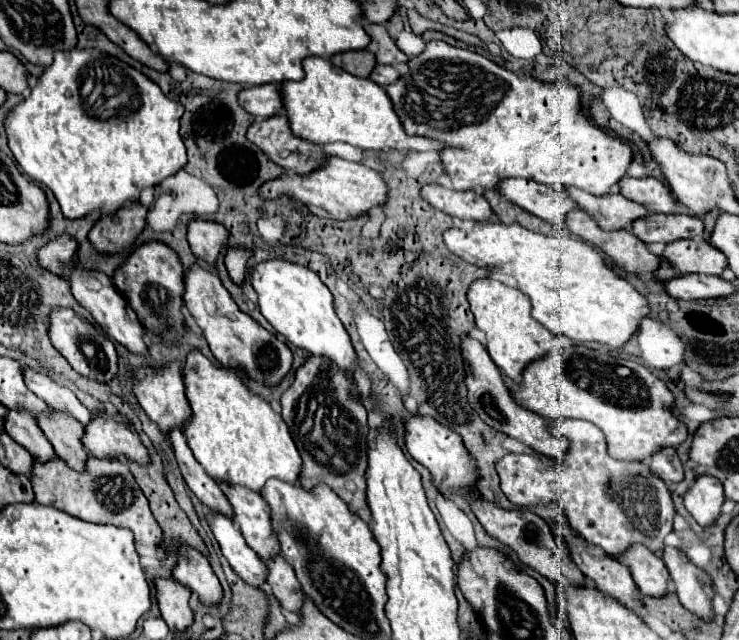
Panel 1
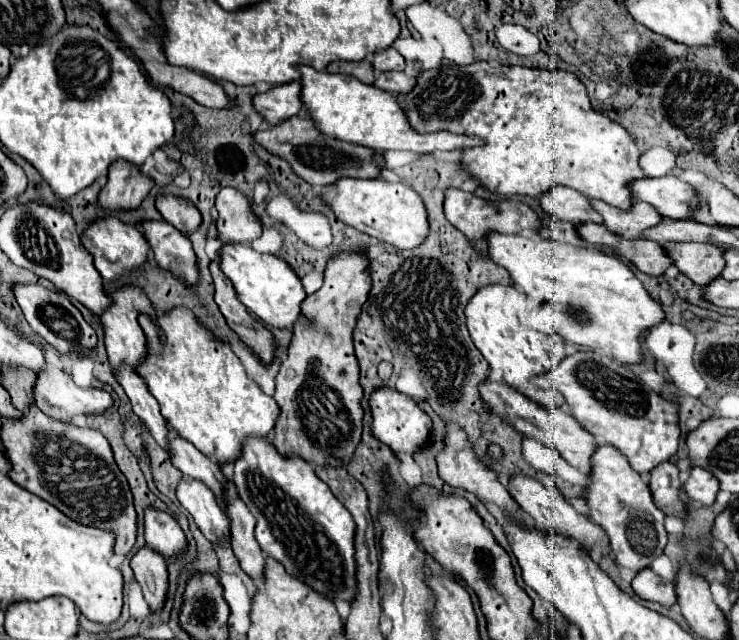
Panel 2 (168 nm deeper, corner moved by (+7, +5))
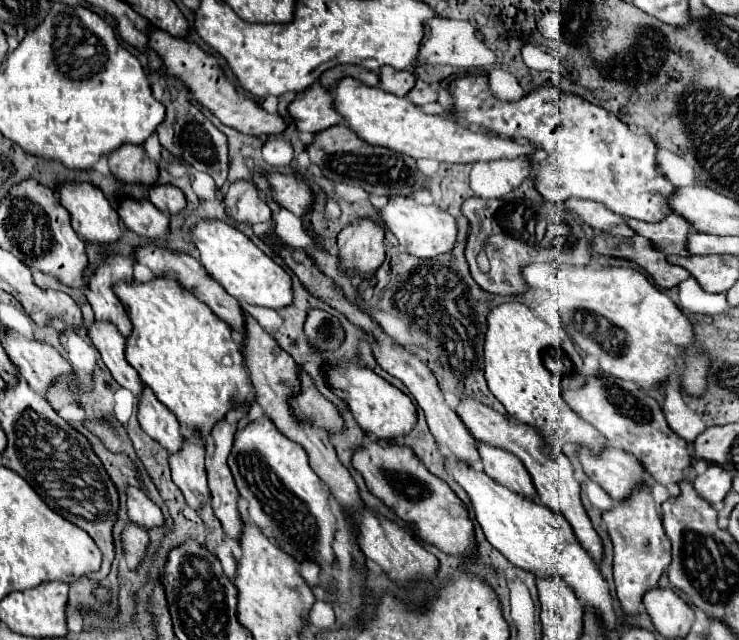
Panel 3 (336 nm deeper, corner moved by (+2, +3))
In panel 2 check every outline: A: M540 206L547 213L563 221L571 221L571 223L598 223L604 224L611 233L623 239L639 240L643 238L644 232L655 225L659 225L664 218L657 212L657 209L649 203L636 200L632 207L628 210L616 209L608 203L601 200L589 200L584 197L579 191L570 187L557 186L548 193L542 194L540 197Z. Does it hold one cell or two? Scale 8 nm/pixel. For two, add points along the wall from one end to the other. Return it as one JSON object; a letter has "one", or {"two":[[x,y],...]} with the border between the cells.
{"A":{"two":[[591,200],[590,205],[604,223]]}}

